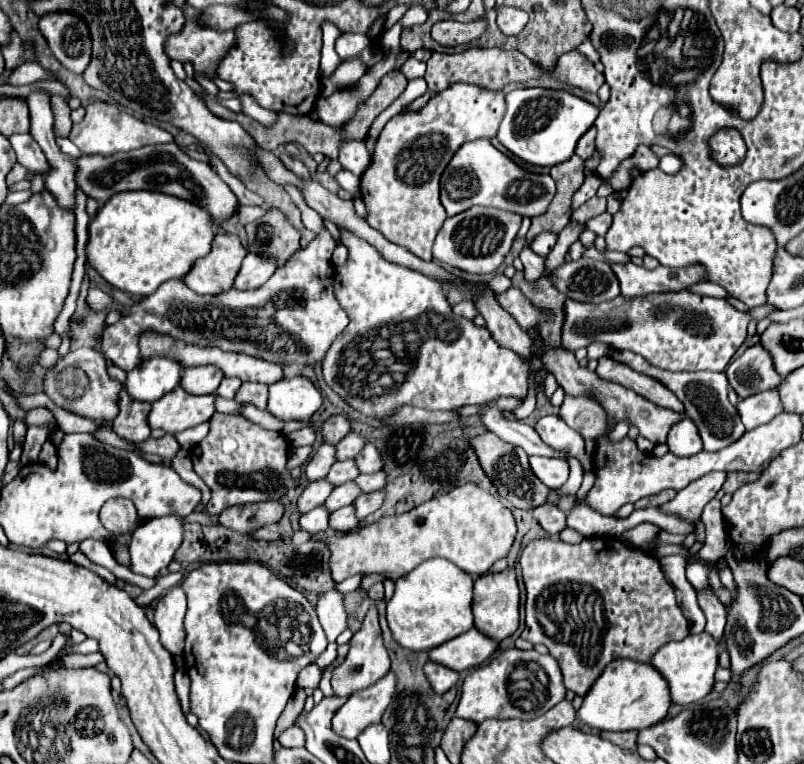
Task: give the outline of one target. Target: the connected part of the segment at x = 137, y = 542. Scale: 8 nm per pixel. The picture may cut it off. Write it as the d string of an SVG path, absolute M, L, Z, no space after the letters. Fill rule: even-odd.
M167 515L145 521L135 529L129 543L131 571L147 577L157 577L159 571L171 563L181 541L183 541L181 517Z

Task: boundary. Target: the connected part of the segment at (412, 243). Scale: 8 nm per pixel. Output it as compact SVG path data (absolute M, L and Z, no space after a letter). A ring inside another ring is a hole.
M453 83L449 89L437 93L419 111L399 113L393 119L389 119L375 143L371 165L361 175L359 189L361 189L361 197L365 201L365 207L367 207L367 223L371 227L375 227L377 231L381 231L389 241L403 245L405 249L409 249L423 261L431 261L433 239L435 239L437 231L441 229L443 221L447 219L445 209L439 201L439 177L441 177L443 169L447 167L447 163L451 161L453 153L465 141L473 141L473 139L481 139L481 137L487 137L487 139L495 137L503 111L505 111L505 95L501 91L495 93L495 91L479 89L469 83ZM441 103L447 105L447 109L443 113L439 111Z

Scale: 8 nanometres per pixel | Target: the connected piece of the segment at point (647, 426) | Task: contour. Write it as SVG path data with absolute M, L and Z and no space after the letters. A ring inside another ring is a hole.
M555 349L545 351L543 353L543 363L547 363L549 371L557 377L557 383L565 389L565 395L585 397L585 399L597 401L603 407L603 411L615 423L627 419L629 425L633 425L633 427L639 429L639 435L641 437L649 439L655 445L657 443L665 443L667 433L669 433L669 427L685 417L681 413L675 413L675 411L669 411L669 409L663 409L663 407L657 407L651 401L647 401L643 397L637 397L637 393L633 393L633 391L629 391L629 389L625 389L625 387L621 387L621 385L617 385L613 381L605 381L605 379L597 377L597 373L593 373L593 371L589 371L585 367L579 367L579 363L577 363L577 359L575 359L575 355L571 351L565 351L565 349L561 349L561 351L555 351Z

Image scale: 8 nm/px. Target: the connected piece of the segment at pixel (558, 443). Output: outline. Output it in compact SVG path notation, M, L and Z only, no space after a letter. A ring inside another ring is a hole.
M559 415L550 416L541 417L534 427L539 437L543 439L543 443L547 443L553 449L561 449L563 453L577 458L585 472L591 471L592 459L585 453L585 440L583 437L575 429L571 429ZM549 417L553 418L553 422L548 422Z

